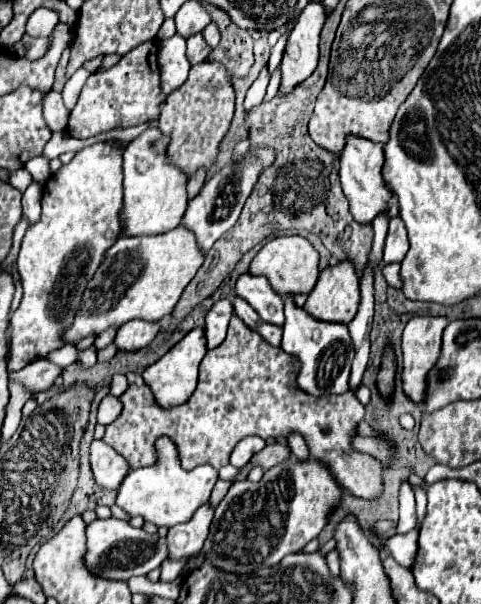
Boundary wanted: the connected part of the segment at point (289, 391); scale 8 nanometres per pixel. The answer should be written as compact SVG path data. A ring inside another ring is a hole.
M231 317L225 341L219 347L209 349L205 353L205 357L199 365L197 389L183 405L173 407L173 409L163 409L163 407L155 405L153 393L149 391L149 385L143 381L143 377L139 373L127 373L129 387L121 395L123 411L113 423L109 423L105 427L103 443L113 447L129 463L131 469L137 469L137 467L155 463L153 443L157 437L167 435L177 443L177 447L181 451L181 461L185 463L185 469L195 469L199 465L211 465L215 469L221 469L229 463L229 457L231 457L231 451L235 449L235 445L247 435L259 435L263 439L269 439L269 437L287 437L291 433L299 433L299 435L303 435L305 443L309 447L311 459L325 463L329 467L329 471L333 473L333 477L347 491L351 491L353 495L363 497L363 499L377 497L383 487L381 485L381 465L371 455L357 453L349 445L351 437L355 435L355 425L365 415L363 405L357 401L357 397L351 391L347 391L343 395L321 395L321 397L301 391L297 387L299 369L301 369L301 361L295 355L281 351L281 347L269 345L257 331L247 327L239 317Z

